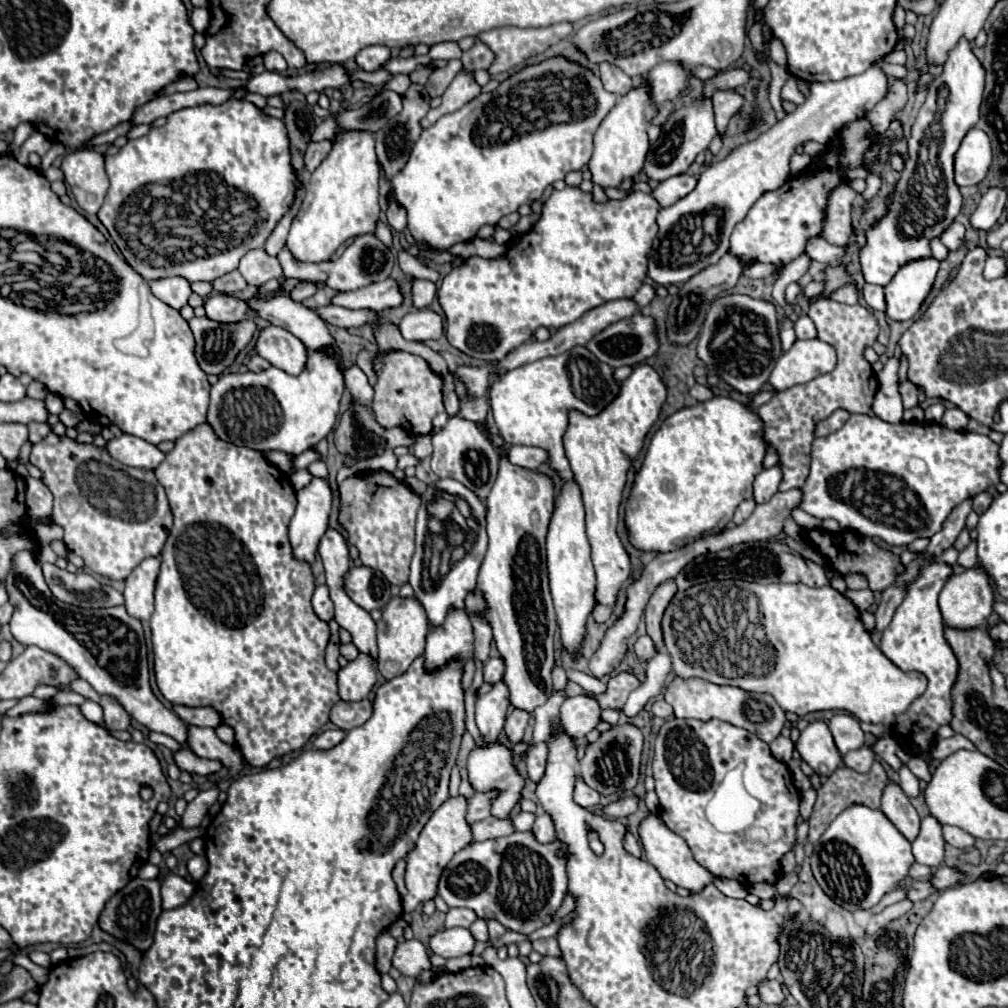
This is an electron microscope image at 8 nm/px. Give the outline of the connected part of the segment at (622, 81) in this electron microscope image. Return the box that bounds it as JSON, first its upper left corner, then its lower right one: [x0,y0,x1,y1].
[601,62,633,96]

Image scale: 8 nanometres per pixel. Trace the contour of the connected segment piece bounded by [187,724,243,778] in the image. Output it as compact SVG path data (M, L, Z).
M187 726L187 746L199 756L209 760L221 760L229 768L229 778L243 768L243 756L233 746L221 742L213 728Z

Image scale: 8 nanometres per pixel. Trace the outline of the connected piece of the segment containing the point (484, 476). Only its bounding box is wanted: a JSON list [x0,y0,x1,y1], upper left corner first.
[429,412,499,500]

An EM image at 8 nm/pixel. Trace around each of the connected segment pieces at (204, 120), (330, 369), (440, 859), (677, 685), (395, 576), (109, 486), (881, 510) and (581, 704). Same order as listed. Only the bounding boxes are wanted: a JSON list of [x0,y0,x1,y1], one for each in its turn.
[[97,98,299,282],[207,348,343,456],[403,796,471,912],[665,676,785,742],[339,470,421,586],[31,432,173,580],[799,414,1001,546],[559,694,601,740]]

